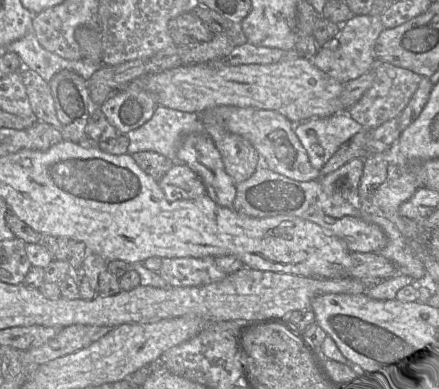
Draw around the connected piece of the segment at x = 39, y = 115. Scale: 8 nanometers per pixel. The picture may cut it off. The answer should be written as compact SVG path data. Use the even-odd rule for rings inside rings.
M23 65L17 72L21 74L31 108L38 122L47 123L62 132L49 83L37 72Z

